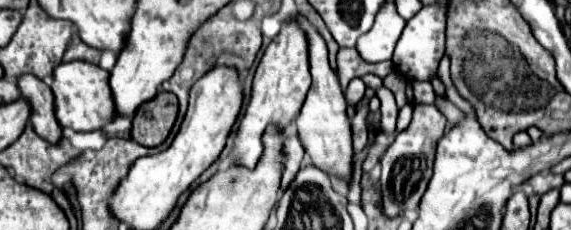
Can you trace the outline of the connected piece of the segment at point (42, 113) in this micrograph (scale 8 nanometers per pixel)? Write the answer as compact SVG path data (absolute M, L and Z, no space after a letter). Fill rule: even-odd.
M22 74L16 78L16 84L22 92L22 98L32 104L30 124L34 126L36 134L48 142L60 140L60 124L56 124L54 116L54 96L52 90L36 76Z

